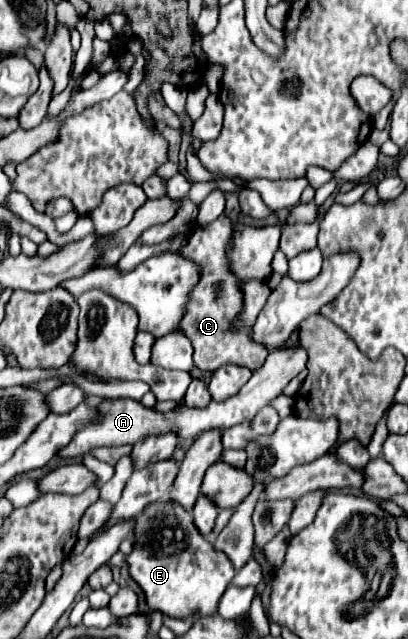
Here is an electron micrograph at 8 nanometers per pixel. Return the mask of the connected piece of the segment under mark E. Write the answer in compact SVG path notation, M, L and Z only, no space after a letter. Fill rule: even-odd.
M175 501L151 503L135 517L133 533L145 533L145 541L135 543L125 561L129 575L145 593L149 609L179 619L195 611L203 615L217 613L217 603L231 583L235 569L227 555L217 551L195 527L193 511L185 511Z

